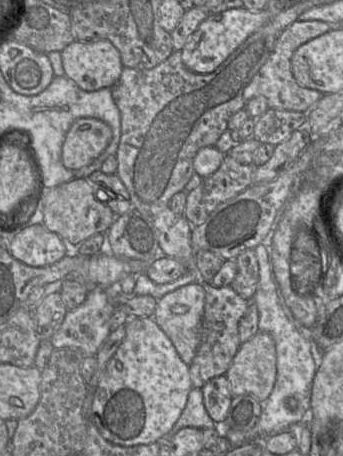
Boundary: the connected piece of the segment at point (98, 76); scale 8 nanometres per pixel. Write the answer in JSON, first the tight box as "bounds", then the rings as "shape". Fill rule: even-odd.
{"bounds":[61,39,124,91],"shape":[[[106,39],[74,41],[61,51],[65,76],[84,91],[112,88],[124,68],[117,48]]]}

